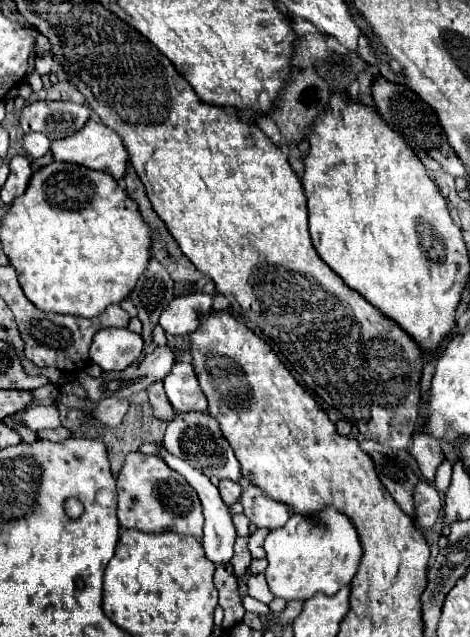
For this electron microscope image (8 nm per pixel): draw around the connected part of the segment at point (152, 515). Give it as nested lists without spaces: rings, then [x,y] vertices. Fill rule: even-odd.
[[[132,452],[116,480],[118,494],[118,520],[120,526],[140,532],[178,532],[184,536],[202,536],[202,504],[194,488],[174,470],[170,470],[160,458]]]

